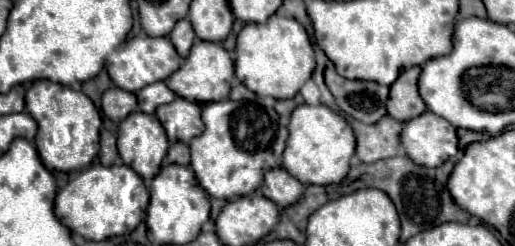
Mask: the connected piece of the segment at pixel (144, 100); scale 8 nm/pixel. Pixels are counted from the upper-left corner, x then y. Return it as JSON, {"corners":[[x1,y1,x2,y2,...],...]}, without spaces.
{"corners":[[164,82,144,86,136,96,138,96,138,108,146,114,152,114,160,104,168,104,176,98,176,94]]}

